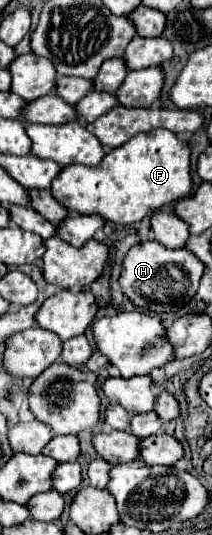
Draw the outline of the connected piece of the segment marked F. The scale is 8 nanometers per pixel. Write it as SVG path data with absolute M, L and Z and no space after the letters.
M153 129L131 137L125 145L109 151L97 167L67 165L51 183L51 195L79 215L101 215L111 223L137 223L165 203L191 193L189 147L167 129Z

